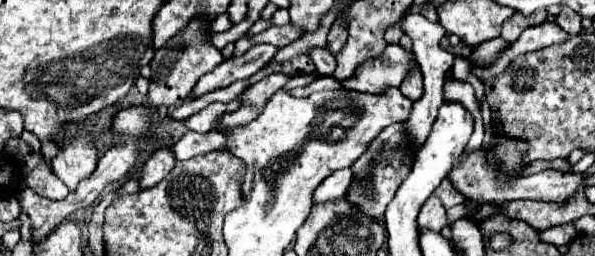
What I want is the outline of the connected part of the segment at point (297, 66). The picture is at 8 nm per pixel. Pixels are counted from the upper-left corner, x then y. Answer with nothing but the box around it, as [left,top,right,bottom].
[263,58,317,78]

